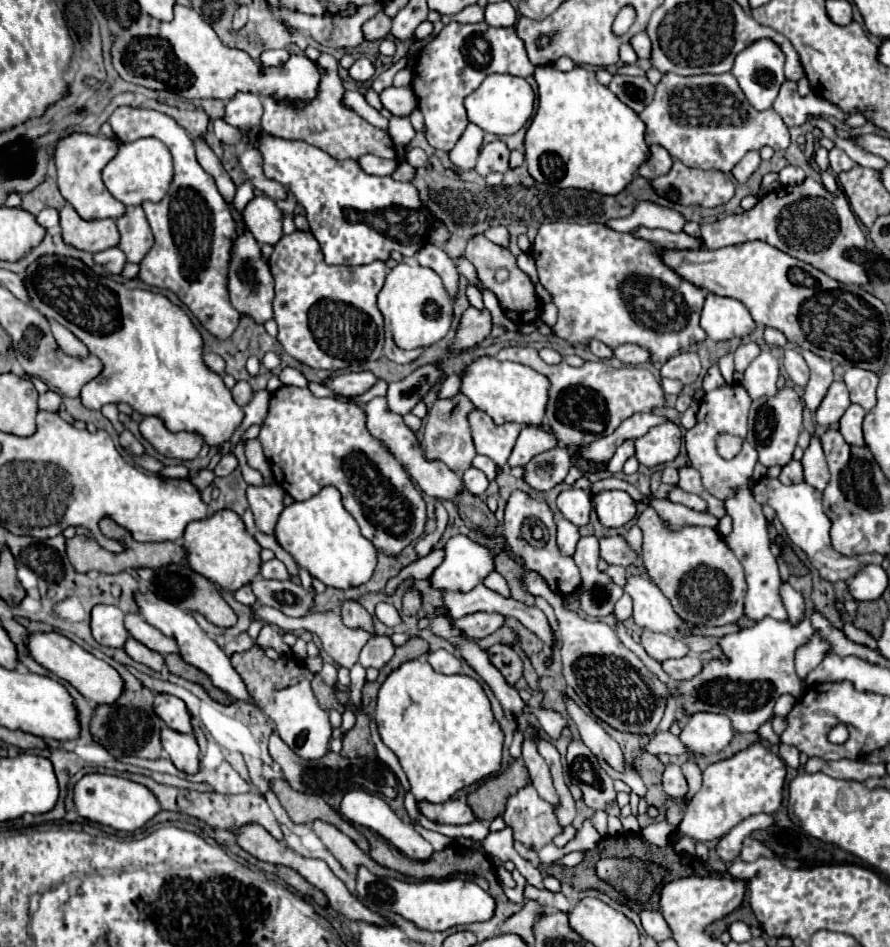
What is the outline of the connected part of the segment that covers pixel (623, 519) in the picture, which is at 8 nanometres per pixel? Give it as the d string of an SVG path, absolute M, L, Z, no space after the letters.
M602 490L590 494L598 520L606 528L622 528L636 516L636 502L620 490Z

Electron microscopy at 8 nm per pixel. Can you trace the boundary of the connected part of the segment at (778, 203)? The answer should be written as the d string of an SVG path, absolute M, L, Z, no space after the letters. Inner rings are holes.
M806 178L796 186L780 186L768 192L752 210L742 214L732 214L712 224L702 226L702 240L708 250L718 250L730 244L742 244L748 240L762 240L792 258L812 264L830 278L842 284L864 286L870 282L866 268L844 258L848 248L864 248L866 238L852 214L844 196L828 192L822 184ZM782 220L782 226L780 226ZM782 232L782 234L780 234Z

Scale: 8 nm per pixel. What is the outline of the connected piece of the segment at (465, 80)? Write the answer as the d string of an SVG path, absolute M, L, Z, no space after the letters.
M452 20L448 26L442 28L442 32L438 34L436 40L432 40L430 44L426 44L420 50L418 62L414 66L414 78L412 78L412 92L418 100L418 108L424 114L424 122L426 122L426 140L430 142L430 146L434 146L436 150L446 150L450 152L454 148L454 144L458 142L458 138L462 136L462 132L468 126L468 118L466 118L466 108L462 106L464 98L474 92L482 80L488 74L512 74L512 76L532 76L534 66L530 66L522 40L518 38L518 34L514 34L514 28L492 28L484 22L480 24L456 24L456 20Z

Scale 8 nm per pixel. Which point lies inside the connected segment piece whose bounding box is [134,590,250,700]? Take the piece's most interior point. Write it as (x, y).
(196, 648)

